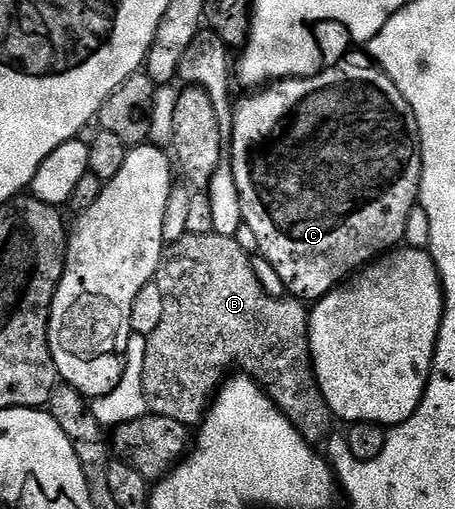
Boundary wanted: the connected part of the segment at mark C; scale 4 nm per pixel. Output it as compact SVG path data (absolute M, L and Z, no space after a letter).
M342 61L339 65L323 68L312 77L288 77L285 81L275 81L265 87L259 88L251 97L246 97L242 102L240 100L234 105L235 127L232 129L232 139L228 143L228 162L231 165L232 175L235 176L237 190L240 195L240 207L242 208L242 225L250 228L250 233L254 236L254 241L258 244L257 252L267 260L268 263L276 269L283 285L286 287L286 293L289 296L303 303L317 303L321 297L326 297L333 289L338 288L343 281L347 280L351 275L358 272L359 269L370 264L371 261L391 252L395 247L403 244L406 228L408 227L408 215L412 215L412 211L419 208L420 198L418 192L422 186L422 146L418 144L418 124L412 115L412 107L408 107L408 103L404 99L404 95L400 95L400 91L392 83L392 79L388 79L388 75L383 73L381 69L370 65L357 65L354 61Z

